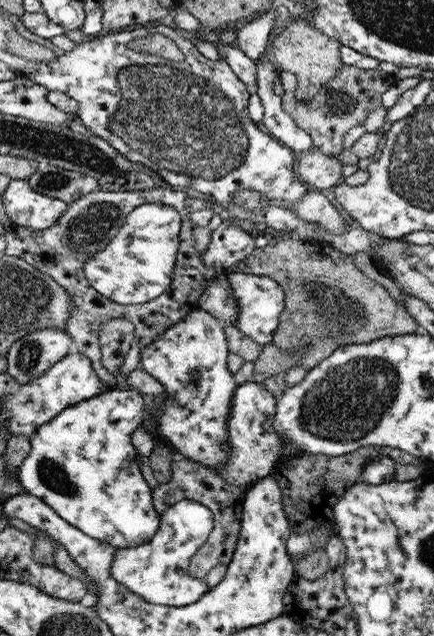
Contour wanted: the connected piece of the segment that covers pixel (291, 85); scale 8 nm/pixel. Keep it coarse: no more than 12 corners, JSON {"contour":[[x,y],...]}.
{"contour":[[344,65],[318,94],[298,96],[280,71],[279,98],[324,154],[342,152],[348,130],[382,106],[381,69]]}

